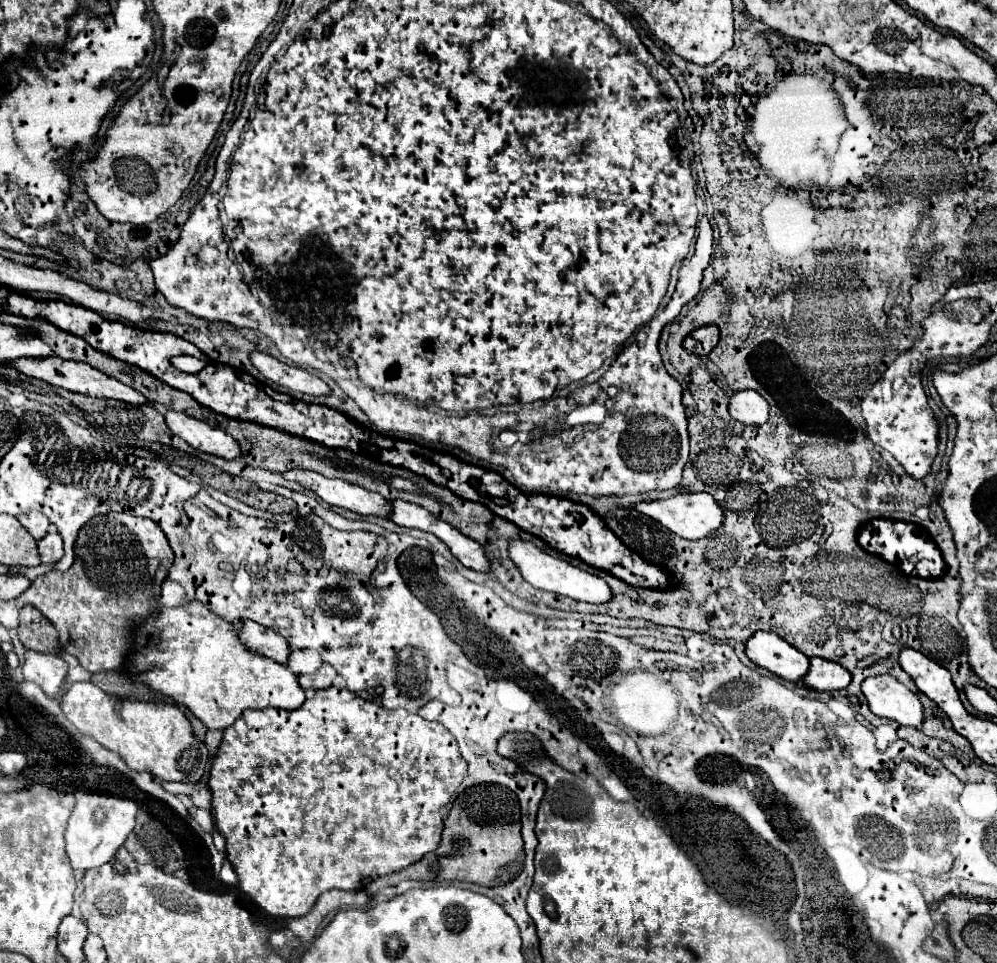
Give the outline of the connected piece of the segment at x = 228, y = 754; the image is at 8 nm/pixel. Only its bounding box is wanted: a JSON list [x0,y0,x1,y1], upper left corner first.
[209,686,467,918]

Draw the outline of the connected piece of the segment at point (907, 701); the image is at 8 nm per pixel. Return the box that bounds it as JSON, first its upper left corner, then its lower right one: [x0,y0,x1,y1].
[861,676,923,730]

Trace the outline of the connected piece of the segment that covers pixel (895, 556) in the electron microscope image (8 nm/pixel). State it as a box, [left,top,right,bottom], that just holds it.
[858,518,947,579]

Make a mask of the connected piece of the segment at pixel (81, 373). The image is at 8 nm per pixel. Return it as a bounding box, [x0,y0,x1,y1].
[11,356,153,406]

